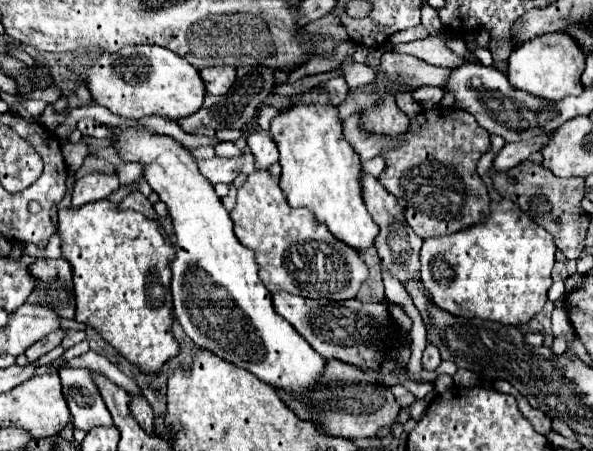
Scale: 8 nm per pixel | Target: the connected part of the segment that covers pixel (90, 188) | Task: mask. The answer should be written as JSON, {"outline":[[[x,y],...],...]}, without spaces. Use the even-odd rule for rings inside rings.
{"outline":[[[88,174],[80,180],[76,180],[74,192],[72,192],[72,204],[84,206],[86,202],[94,200],[104,200],[108,198],[114,190],[118,190],[118,176],[116,174]]]}

